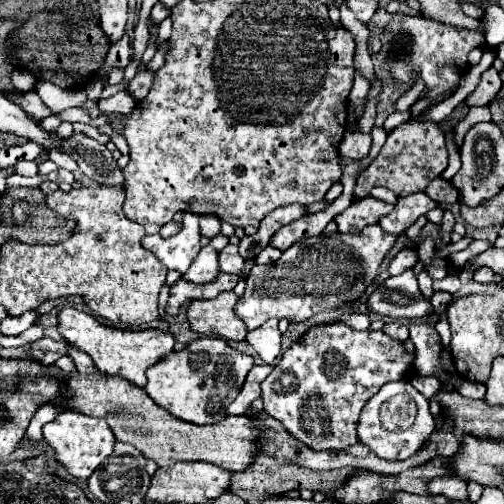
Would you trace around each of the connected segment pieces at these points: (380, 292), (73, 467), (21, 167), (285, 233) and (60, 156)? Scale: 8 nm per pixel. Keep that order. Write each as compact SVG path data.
M411 271L397 277L387 277L383 283L375 285L367 301L369 311L385 317L427 317L433 313L431 303L421 295L417 279Z
M63 411L51 423L47 423L43 427L43 437L57 451L57 459L69 469L73 477L79 479L87 479L113 453L115 445L115 435L103 419L79 415L73 411Z
M21 161L15 165L15 173L25 175L25 177L35 177L37 175L37 163L35 161Z
M291 225L281 227L281 229L271 237L269 245L271 245L271 247L277 247L277 249L281 249L281 251L285 251L285 249L289 249L289 247L297 241L297 233L299 233L299 231L293 231Z
M51 151L51 153L49 153L49 159L51 159L57 167L63 167L63 169L67 169L67 171L75 171L75 169L77 169L77 163L75 163L67 153Z

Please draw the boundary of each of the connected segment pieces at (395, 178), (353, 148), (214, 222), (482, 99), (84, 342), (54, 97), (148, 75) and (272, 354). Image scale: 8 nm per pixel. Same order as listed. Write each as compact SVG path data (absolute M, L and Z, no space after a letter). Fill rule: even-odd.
M407 121L395 127L381 149L381 153L373 159L373 163L361 173L357 179L357 187L353 191L355 199L367 197L375 185L387 187L399 197L407 197L419 191L425 191L431 179L439 177L447 169L447 147L445 133L439 123L433 121Z
M345 133L341 145L339 145L339 153L345 155L347 159L363 159L371 149L371 135L369 133Z
M202 215L199 220L200 233L212 238L218 235L221 230L220 220L212 215Z
M489 67L489 69L481 75L481 81L479 81L479 85L475 87L475 91L473 91L471 95L467 95L465 103L467 103L469 107L473 107L473 105L489 105L489 101L497 95L499 87L501 87L501 79L499 79L497 71L495 71L493 67Z
M63 307L59 311L59 329L61 335L81 351L89 353L95 367L101 373L111 373L111 375L121 375L135 383L137 387L145 387L147 377L145 371L155 365L159 359L165 355L173 353L175 345L175 335L161 331L161 329L141 329L141 331L129 331L129 329L115 329L115 327L105 327L101 325L95 317L91 317L85 311L79 311L75 307Z
M49 81L37 82L36 92L54 114L68 108L80 107L86 101L84 89L69 92Z
M139 69L135 79L129 83L129 93L133 93L135 99L143 99L149 89L153 87L153 81L155 81L155 71L147 71L147 69Z
M269 319L259 329L249 331L247 341L253 345L253 349L265 363L275 363L275 359L279 357L279 349L281 349L279 319Z

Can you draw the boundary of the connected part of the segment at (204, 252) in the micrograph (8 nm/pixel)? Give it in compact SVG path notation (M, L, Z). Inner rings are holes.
M201 247L197 257L191 263L191 269L183 273L183 279L189 283L207 283L219 275L219 265L217 265L217 251L213 247Z

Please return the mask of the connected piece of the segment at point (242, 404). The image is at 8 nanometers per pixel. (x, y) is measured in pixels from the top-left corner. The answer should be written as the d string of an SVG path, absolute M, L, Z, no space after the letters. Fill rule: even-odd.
M255 365L255 367L251 369L251 373L247 375L247 379L245 379L245 383L243 383L243 387L241 387L241 391L239 391L239 395L237 395L237 399L229 405L227 413L229 413L229 415L243 415L245 409L253 403L253 399L261 393L261 383L263 383L263 379L265 379L271 371L273 371L273 365Z

